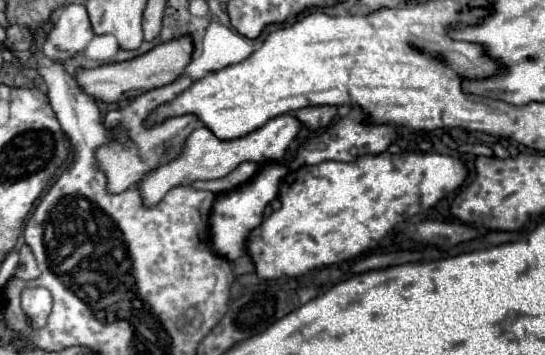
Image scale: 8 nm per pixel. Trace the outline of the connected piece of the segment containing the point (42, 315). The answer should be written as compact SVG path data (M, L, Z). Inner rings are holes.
M28 287L22 291L22 309L28 317L32 329L42 329L52 311L50 291L44 287Z

